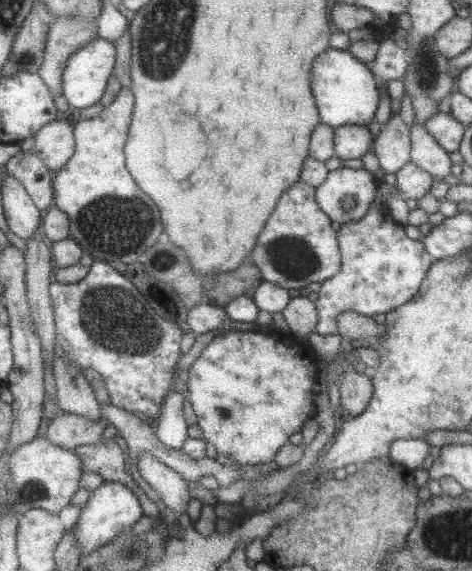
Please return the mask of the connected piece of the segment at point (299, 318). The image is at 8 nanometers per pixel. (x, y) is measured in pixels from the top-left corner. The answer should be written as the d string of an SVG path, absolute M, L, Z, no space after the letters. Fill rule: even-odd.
M308 297L290 299L282 313L290 327L291 336L308 335L315 331L319 314L315 302Z

